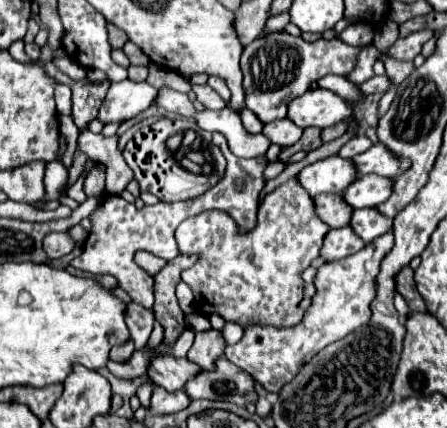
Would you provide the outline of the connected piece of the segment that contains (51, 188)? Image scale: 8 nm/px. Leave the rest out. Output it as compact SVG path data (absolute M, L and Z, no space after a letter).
M50 161L46 167L46 177L44 177L44 187L46 187L46 195L32 203L32 207L42 209L48 201L56 201L62 195L62 189L66 187L68 181L68 171L64 169L64 165L60 161Z

